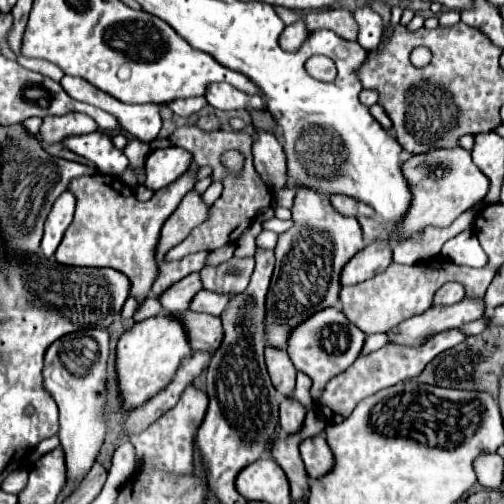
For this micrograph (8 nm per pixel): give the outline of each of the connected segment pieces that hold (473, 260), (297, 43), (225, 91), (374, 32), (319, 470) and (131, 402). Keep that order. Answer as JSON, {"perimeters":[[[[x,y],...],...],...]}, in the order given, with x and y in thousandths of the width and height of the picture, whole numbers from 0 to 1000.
{"perimeters":[[[[919,460],[879,484],[875,508],[891,512],[903,524],[923,524],[935,532],[952,532],[966,524],[968,510],[938,460]]],[[[585,44],[558,63],[558,95],[565,95],[569,103],[589,103],[589,95],[597,95],[597,87],[605,83],[605,71],[613,71],[605,48]]],[[[446,163],[438,167],[415,167],[415,179],[407,179],[411,202],[431,218],[522,218],[522,194],[494,190]]],[[[736,16],[704,20],[704,40],[712,48],[712,87],[724,99],[740,99],[752,91],[760,71],[760,40]]],[[[637,861],[605,869],[593,885],[593,897],[613,948],[633,948],[661,929],[661,897]]],[[[308,627],[284,639],[268,639],[264,651],[248,655],[236,667],[228,694],[228,734],[232,734],[232,770],[240,790],[240,810],[272,810],[300,786],[308,786],[319,770],[327,770],[347,738],[359,726],[359,714],[379,702],[379,687],[371,679],[363,647],[339,627]]]]}

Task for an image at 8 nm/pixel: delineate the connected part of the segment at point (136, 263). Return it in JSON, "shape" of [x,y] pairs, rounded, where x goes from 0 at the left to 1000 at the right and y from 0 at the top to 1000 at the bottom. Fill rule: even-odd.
{"shape":[[[391,325],[379,329],[379,337],[371,345],[363,345],[359,353],[351,353],[343,365],[312,377],[304,385],[300,397],[292,401],[276,401],[264,385],[264,377],[232,349],[208,349],[208,345],[185,345],[185,349],[157,349],[145,361],[137,361],[137,381],[149,385],[149,433],[141,440],[141,448],[133,452],[125,480],[117,484],[109,512],[121,524],[133,528],[212,528],[212,532],[228,532],[236,540],[244,540],[256,556],[260,556],[260,587],[272,591],[272,599],[284,599],[292,579],[300,575],[304,556],[312,552],[312,516],[308,516],[308,488],[315,476],[315,460],[323,440],[339,429],[339,421],[355,409],[359,393],[383,377],[383,353],[391,345]]]}

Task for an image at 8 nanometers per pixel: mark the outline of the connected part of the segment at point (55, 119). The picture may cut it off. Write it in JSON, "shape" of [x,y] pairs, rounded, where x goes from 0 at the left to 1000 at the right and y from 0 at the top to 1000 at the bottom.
{"shape":[[[137,222],[129,230],[89,230],[73,278],[89,286],[113,286],[137,270],[181,266],[188,258],[192,258],[192,242],[185,242],[185,234],[173,226]]]}

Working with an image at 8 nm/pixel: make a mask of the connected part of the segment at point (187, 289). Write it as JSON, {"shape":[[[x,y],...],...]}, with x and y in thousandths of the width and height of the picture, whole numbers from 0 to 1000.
{"shape":[[[383,540],[375,548],[367,548],[363,556],[339,563],[319,587],[315,599],[323,607],[323,615],[331,619],[359,619],[375,611],[375,595],[399,575],[399,556],[395,556],[395,540]]]}

